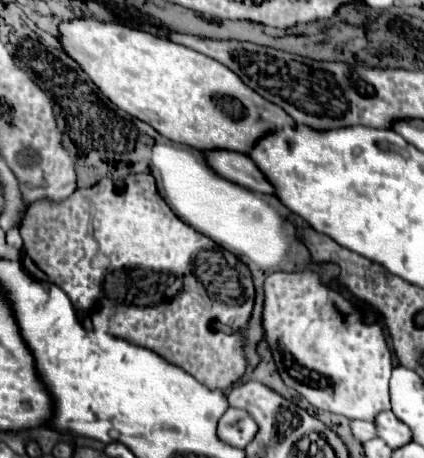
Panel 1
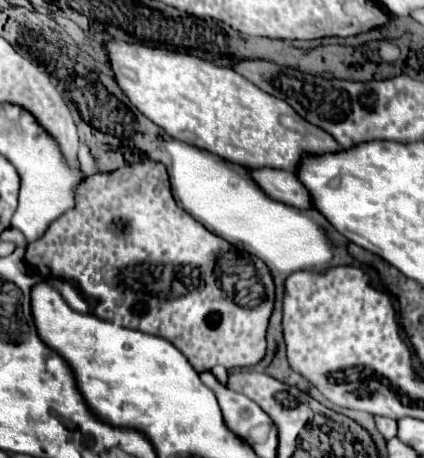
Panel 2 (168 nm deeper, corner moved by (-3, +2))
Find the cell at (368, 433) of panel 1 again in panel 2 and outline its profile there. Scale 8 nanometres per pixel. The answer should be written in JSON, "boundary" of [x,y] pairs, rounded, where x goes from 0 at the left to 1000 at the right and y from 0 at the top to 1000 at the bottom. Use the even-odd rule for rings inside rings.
{"boundary":[[[882,908],[882,921],[887,921],[892,943],[896,943],[910,961],[920,961],[920,956],[934,952],[934,921],[929,921],[929,917],[906,913],[906,908]]]}

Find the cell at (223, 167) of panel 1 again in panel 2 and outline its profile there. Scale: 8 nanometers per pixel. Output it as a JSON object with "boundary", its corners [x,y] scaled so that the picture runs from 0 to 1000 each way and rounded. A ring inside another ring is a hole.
{"boundary":[[[585,371],[594,393],[656,441],[670,441],[693,454],[736,454],[726,415],[708,402],[703,384],[679,371]]]}

